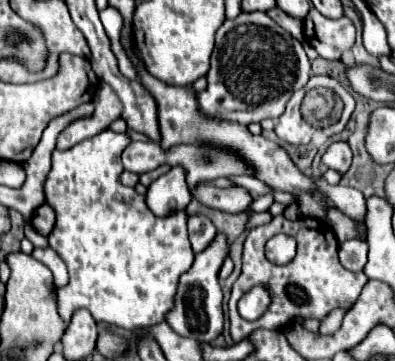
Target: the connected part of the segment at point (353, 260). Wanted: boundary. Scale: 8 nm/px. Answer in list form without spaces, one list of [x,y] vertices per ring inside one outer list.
[[[352,239],[340,245],[340,263],[348,271],[362,271],[366,261],[368,261],[368,243]]]

